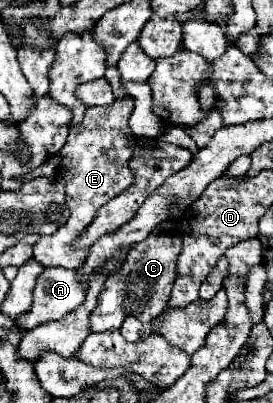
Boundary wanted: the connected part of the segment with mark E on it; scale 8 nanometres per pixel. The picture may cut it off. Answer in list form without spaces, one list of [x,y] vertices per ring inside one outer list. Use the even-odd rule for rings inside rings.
[[[116,100],[110,106],[90,106],[80,124],[70,128],[68,140],[60,154],[64,156],[60,164],[60,176],[66,182],[68,208],[70,218],[60,232],[52,236],[42,236],[34,248],[34,260],[40,260],[44,266],[64,266],[64,268],[80,268],[88,256],[88,252],[74,250],[74,238],[92,222],[98,208],[118,196],[122,190],[132,184],[132,172],[128,168],[128,160],[132,156],[132,146],[136,144],[136,136],[128,128],[128,118],[132,114],[134,100]]]

